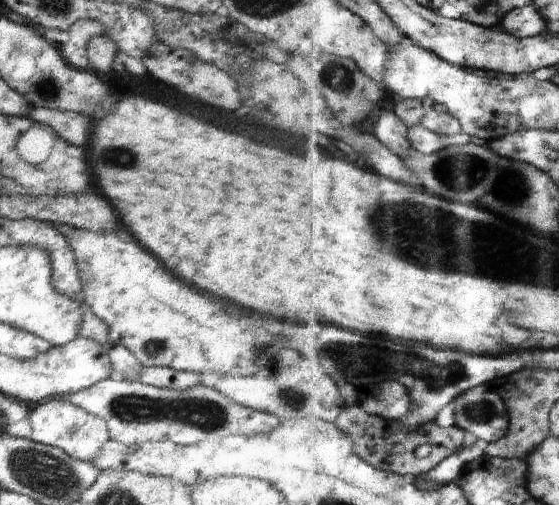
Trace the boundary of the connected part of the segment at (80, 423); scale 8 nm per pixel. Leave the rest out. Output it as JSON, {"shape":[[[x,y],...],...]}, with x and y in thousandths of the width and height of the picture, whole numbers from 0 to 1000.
{"shape":[[[104,784],[61,800],[52,818],[52,834],[57,846],[54,871],[107,887],[125,905],[148,915],[163,915],[181,895],[182,881],[195,871],[195,850],[182,828]]]}

